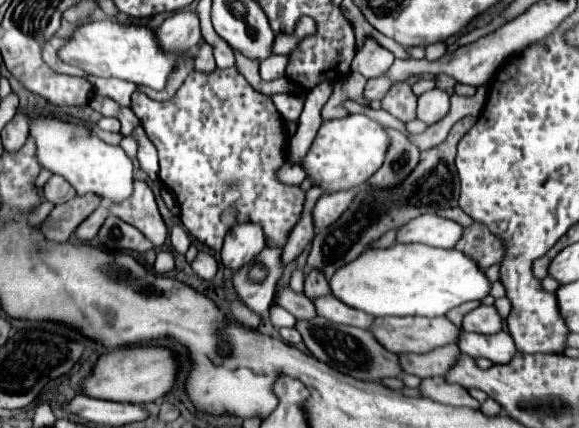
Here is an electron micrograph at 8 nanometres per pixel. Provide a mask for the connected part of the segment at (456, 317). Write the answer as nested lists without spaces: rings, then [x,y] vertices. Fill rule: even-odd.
[[[468,301],[468,303],[464,303],[464,305],[460,305],[460,307],[456,307],[456,309],[452,309],[450,311],[450,315],[446,315],[454,325],[462,325],[462,319],[464,319],[464,315],[468,313],[468,311],[472,311],[472,309],[476,309],[476,307],[480,307],[482,303],[480,301]]]

